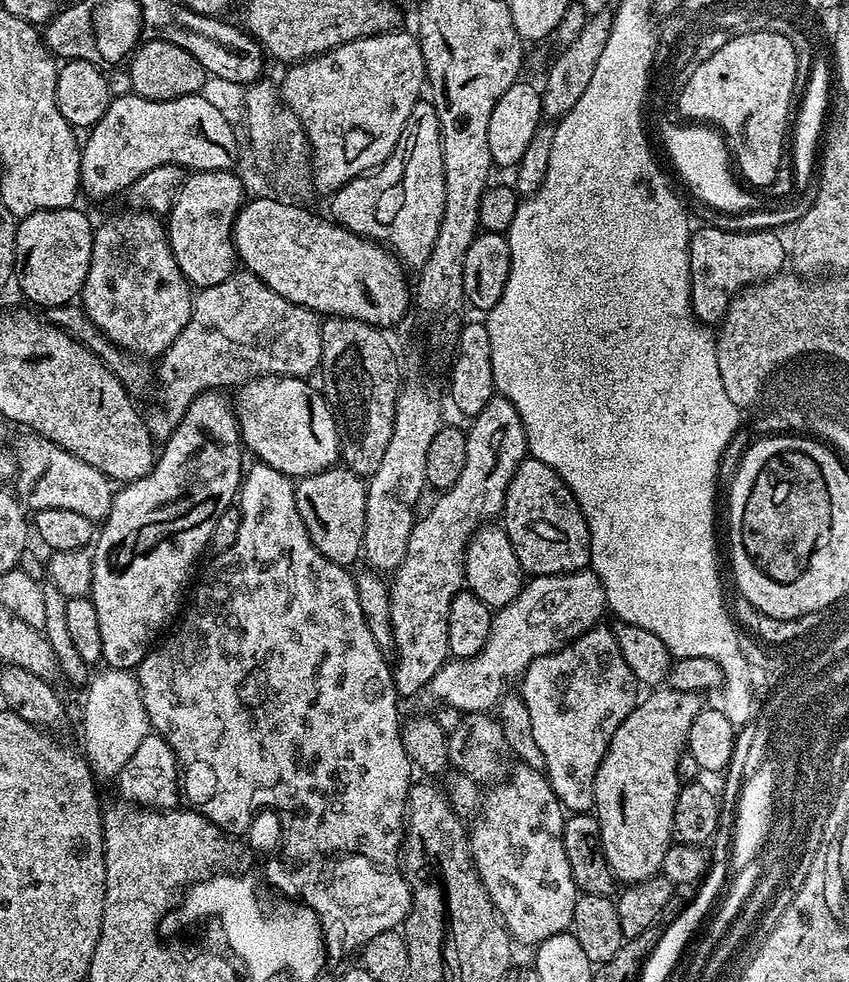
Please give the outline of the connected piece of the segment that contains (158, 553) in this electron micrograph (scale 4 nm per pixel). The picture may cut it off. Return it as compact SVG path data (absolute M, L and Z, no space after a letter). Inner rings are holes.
M209 390L198 394L190 402L190 406L186 410L186 414L182 414L182 418L178 422L178 426L172 431L170 439L163 441L162 447L159 449L155 464L152 469L142 478L125 483L124 488L115 493L112 497L112 505L110 506L110 514L102 521L101 530L94 540L94 551L92 552L92 565L94 566L94 578L92 579L92 591L90 599L94 602L94 610L98 610L98 626L102 629L102 660L109 669L112 670L135 670L140 667L140 663L144 661L144 657L150 651L152 639L171 622L177 619L178 613L181 611L182 605L186 600L186 592L184 596L184 587L188 584L188 575L192 572L192 567L196 564L196 559L204 552L204 547L209 547L212 539L212 531L214 530L214 522L218 522L218 518L222 518L222 514L227 508L233 507L234 501L237 499L242 483L242 477L246 471L246 463L244 464L245 449L242 447L240 439L240 425L237 424L234 415L233 405L230 403L223 391Z

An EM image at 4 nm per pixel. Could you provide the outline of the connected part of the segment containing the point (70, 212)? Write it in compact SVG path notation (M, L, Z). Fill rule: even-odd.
M79 207L55 208L45 212L35 212L23 217L16 226L16 263L18 265L18 280L20 288L27 303L41 304L44 310L57 308L63 304L71 304L84 291L86 274L90 270L90 254L92 253L92 237L94 224L88 221L84 212L79 212Z

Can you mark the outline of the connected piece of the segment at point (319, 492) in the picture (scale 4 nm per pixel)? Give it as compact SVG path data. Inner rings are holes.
M333 466L324 472L303 477L295 485L298 514L310 534L312 544L330 562L352 566L361 559L366 530L365 481L348 468Z

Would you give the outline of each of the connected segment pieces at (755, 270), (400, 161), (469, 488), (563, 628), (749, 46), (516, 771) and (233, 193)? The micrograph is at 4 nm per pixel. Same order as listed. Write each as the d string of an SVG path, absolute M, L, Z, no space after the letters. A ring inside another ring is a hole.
M700 228L691 233L688 241L690 258L690 298L692 312L705 326L719 325L732 299L753 284L760 284L780 275L786 264L786 244L772 230L728 231L719 228Z
M417 102L414 110L410 110L410 118L406 118L406 126L402 126L402 134L387 162L359 176L356 180L343 184L331 200L333 212L331 215L337 224L387 246L394 250L394 255L401 264L409 269L419 270L426 262L426 258L430 258L430 250L434 250L434 238L438 238L438 226L442 222L442 206L444 205L444 159L442 158L440 119L436 113L435 104Z
M495 395L471 421L467 429L466 463L455 484L443 491L429 507L431 516L440 508L440 524L452 524L456 532L464 532L464 543L469 544L472 535L481 525L503 513L505 494L516 473L517 466L527 457L527 440L518 412L508 399ZM504 420L516 420L516 428L508 428Z
M585 570L567 572L561 576L533 576L523 585L512 602L495 609L490 626L490 638L486 638L484 649L471 656L469 660L449 659L447 664L440 667L438 674L434 674L434 678L428 683L427 691L433 692L438 698L437 701L454 707L463 714L487 713L495 709L506 695L507 684L515 676L516 679L523 677L530 662L558 648L563 648L569 640L577 640L584 632L597 627L601 623L600 615L603 612L606 612L604 587L595 572Z
M761 32L760 34L746 34L745 40L735 40L735 42L729 42L728 48L724 48L720 52L720 56L712 57L712 61L704 66L704 69L697 73L696 80L692 80L688 83L688 93L682 98L682 108L690 114L703 114L705 118L710 118L712 122L719 121L721 130L725 137L730 138L730 152L734 157L735 167L738 169L739 175L744 175L750 183L751 187L756 190L758 188L768 188L776 180L776 175L780 172L780 159L785 159L786 156L786 134L784 138L784 131L786 133L790 128L790 113L788 107L790 106L791 91L794 90L795 80L795 68L796 68L796 54L795 48L788 40L787 35L784 33L774 32Z
M513 767L507 778L493 783L487 790L489 792L483 793L479 813L471 821L473 824L468 832L472 863L490 902L494 902L496 913L504 919L508 935L517 945L535 946L546 938L569 931L572 926L578 889L574 874L570 874L570 858L566 858L566 846L562 842L566 812L547 775L538 769Z
M235 171L192 172L185 179L172 211L166 217L168 241L174 258L188 280L197 289L226 282L238 268L234 229L236 216L245 203L244 184Z

